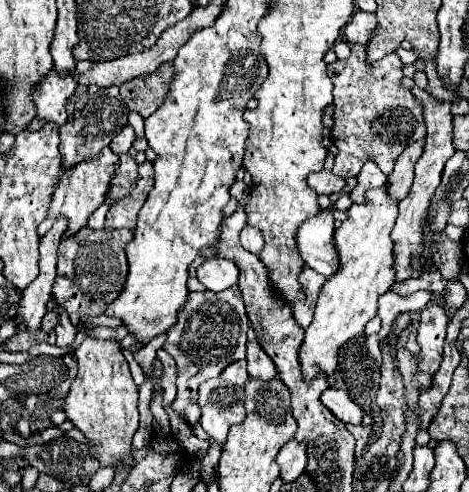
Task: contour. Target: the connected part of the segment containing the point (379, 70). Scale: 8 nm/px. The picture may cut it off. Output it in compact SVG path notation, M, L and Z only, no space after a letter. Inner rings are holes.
M350 45L350 57L328 65L328 75L334 83L334 129L332 141L338 147L334 173L340 177L356 177L362 163L374 161L384 175L392 173L394 161L410 145L426 137L422 107L414 95L400 87L402 61L396 53L388 53L380 61L366 63L366 45Z

